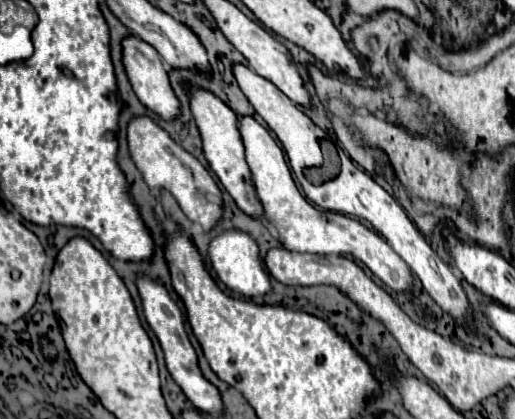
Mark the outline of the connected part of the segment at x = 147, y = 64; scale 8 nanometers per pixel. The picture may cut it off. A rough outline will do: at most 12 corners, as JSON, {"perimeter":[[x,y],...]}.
{"perimeter":[[134,37],[122,63],[138,99],[172,119],[178,99],[158,51]]}

